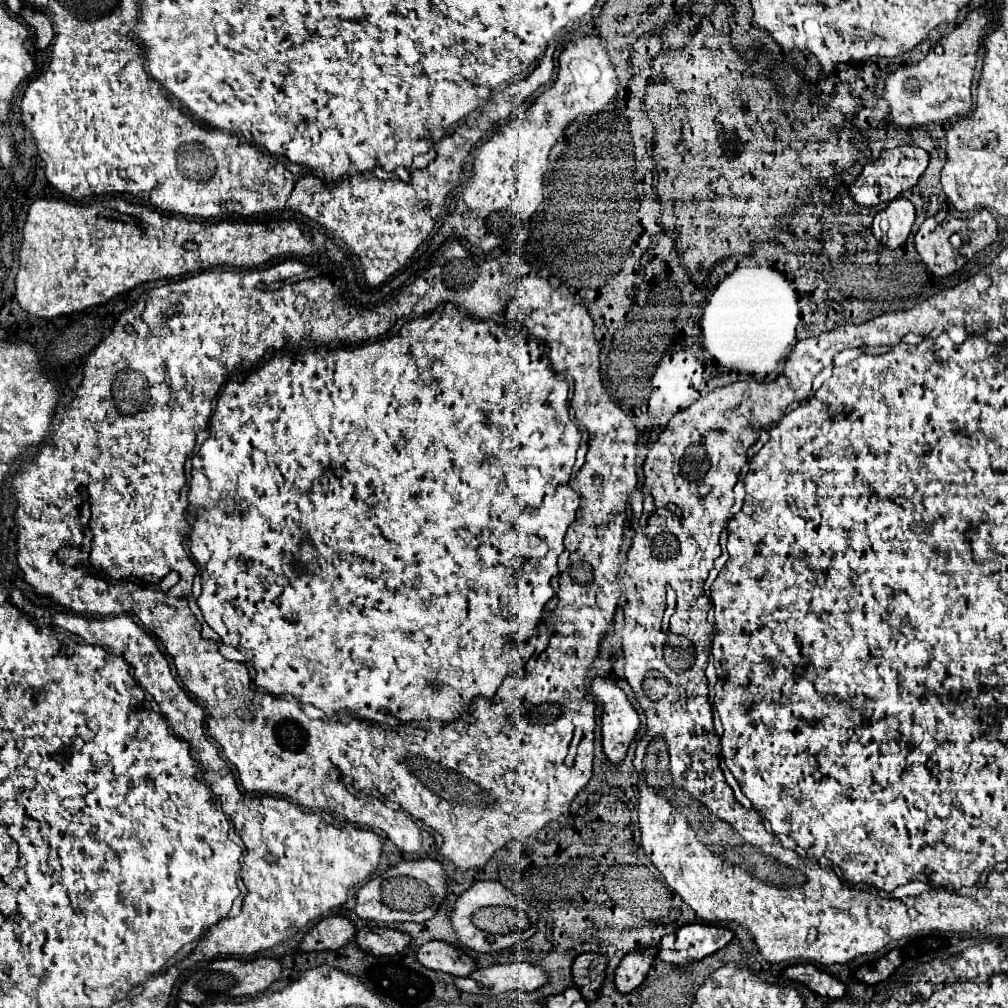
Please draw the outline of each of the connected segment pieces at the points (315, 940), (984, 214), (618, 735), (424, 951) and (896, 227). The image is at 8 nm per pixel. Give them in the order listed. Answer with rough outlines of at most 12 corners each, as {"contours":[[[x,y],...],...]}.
{"contours":[[[328,916],[304,936],[302,952],[338,950],[354,926]],[[988,210],[938,212],[914,236],[934,276],[960,270],[996,238]],[[596,676],[590,694],[602,704],[602,746],[624,760],[640,720],[622,688]],[[426,942],[416,958],[430,970],[468,976],[474,962],[448,942]],[[896,198],[874,216],[872,234],[894,250],[914,224],[912,202]]]}

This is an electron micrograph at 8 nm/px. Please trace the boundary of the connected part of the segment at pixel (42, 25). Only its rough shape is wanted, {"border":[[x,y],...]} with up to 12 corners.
{"border":[[22,6],[20,16],[34,32],[34,48],[52,40],[52,24],[44,14]]}

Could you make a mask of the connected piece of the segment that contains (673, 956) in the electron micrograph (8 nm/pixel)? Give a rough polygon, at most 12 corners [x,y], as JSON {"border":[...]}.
{"border":[[688,924],[660,940],[656,958],[686,966],[718,952],[730,930]]}

